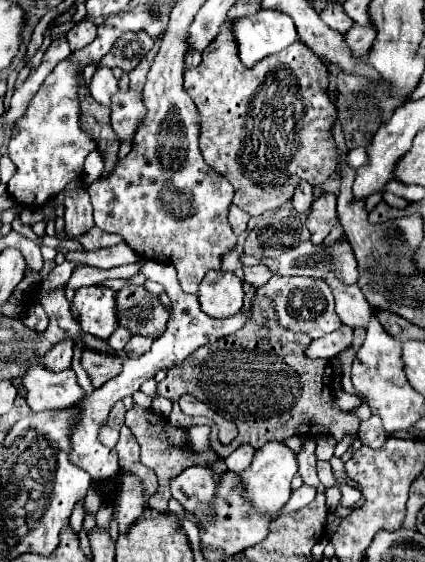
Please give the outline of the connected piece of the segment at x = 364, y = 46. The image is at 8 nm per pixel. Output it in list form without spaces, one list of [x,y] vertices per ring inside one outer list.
[[[353,24],[351,30],[347,30],[347,36],[345,36],[345,42],[351,48],[351,52],[355,54],[355,58],[365,56],[369,52],[373,40],[375,40],[375,28],[371,24],[365,24],[365,26]]]

